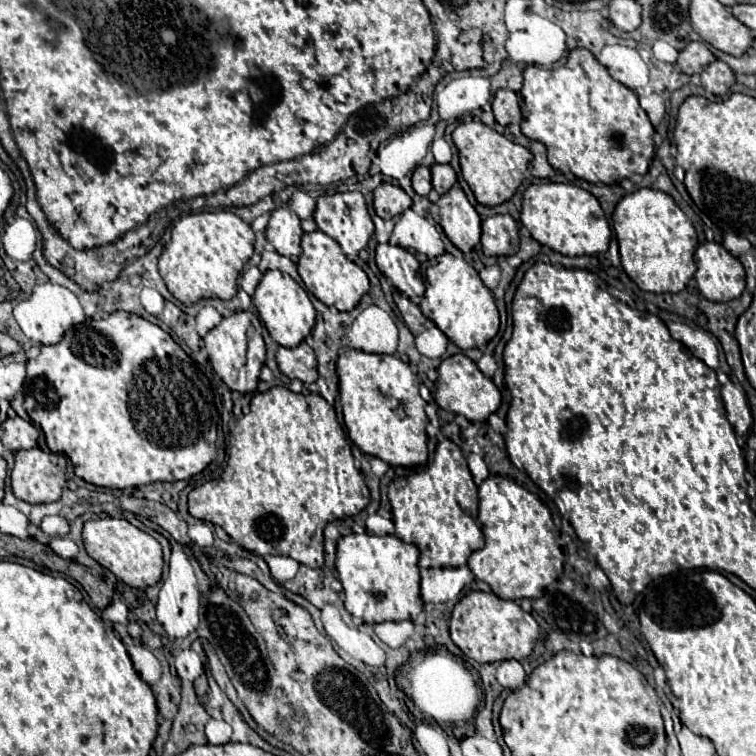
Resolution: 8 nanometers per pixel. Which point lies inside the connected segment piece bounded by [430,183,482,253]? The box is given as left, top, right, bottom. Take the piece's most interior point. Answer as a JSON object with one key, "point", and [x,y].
{"point":[453,212]}

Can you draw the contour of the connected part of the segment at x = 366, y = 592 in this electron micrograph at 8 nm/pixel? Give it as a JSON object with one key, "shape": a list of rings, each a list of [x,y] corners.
{"shape":[[[350,533],[338,541],[336,549],[336,571],[344,587],[344,605],[352,617],[364,623],[384,621],[416,621],[424,609],[420,597],[420,551],[412,543],[400,541],[396,535],[368,535]]]}

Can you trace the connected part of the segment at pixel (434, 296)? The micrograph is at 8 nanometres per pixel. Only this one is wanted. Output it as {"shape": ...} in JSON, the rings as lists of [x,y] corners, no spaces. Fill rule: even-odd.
{"shape":[[[442,253],[440,257],[436,257],[436,263],[426,269],[426,281],[428,285],[420,301],[420,309],[460,349],[486,345],[498,333],[500,319],[494,295],[482,283],[478,271],[470,263],[466,263],[464,259],[456,259],[450,253]]]}

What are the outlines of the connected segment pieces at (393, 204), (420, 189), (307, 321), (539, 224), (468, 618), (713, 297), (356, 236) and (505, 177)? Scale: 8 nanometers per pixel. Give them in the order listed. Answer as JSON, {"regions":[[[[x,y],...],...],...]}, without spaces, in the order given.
{"regions":[[[[382,183],[374,191],[374,209],[376,215],[382,219],[392,219],[396,215],[402,215],[412,205],[412,199],[402,191],[402,187]]],[[[416,167],[414,175],[412,175],[412,189],[418,195],[428,195],[432,191],[432,177],[430,177],[430,169],[428,167]]],[[[278,269],[266,271],[262,281],[258,283],[258,289],[256,289],[252,301],[258,309],[260,321],[268,329],[270,337],[276,343],[280,343],[282,347],[294,349],[312,333],[314,319],[316,319],[316,309],[314,309],[312,301],[308,297],[308,293],[288,273],[282,273]]],[[[538,183],[524,191],[522,199],[522,225],[530,231],[532,239],[562,255],[594,255],[608,249],[610,225],[594,195],[568,183]]],[[[470,591],[454,607],[450,617],[450,637],[460,651],[476,663],[496,663],[504,659],[522,661],[534,649],[540,627],[536,619],[522,611],[516,601],[504,601],[494,593]]],[[[708,241],[696,249],[696,283],[698,291],[710,301],[736,299],[746,287],[746,273],[738,257],[720,243]]],[[[348,191],[348,193],[334,193],[334,195],[322,195],[318,197],[318,205],[316,205],[316,213],[314,213],[314,221],[318,225],[320,231],[324,231],[326,235],[330,235],[348,257],[358,255],[360,249],[364,249],[368,245],[370,235],[374,233],[374,223],[368,215],[368,207],[364,203],[362,193],[358,191]]],[[[462,121],[454,129],[452,139],[460,153],[462,175],[480,205],[486,207],[500,205],[508,201],[522,185],[524,173],[528,171],[528,163],[532,161],[532,153],[526,147],[508,141],[504,135],[496,133],[492,127],[484,125],[482,121]]]]}

